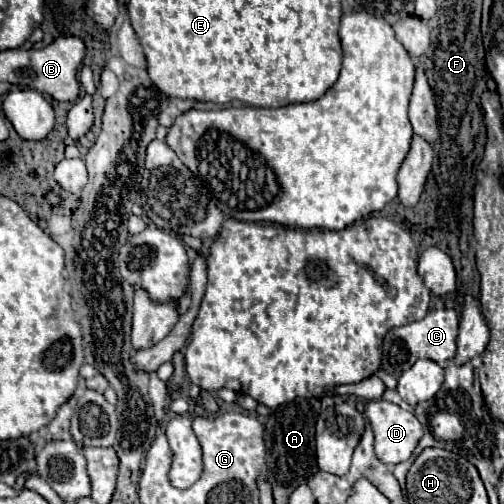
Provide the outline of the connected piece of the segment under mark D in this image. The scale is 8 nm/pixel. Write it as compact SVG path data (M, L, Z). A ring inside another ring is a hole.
M383 399L369 401L365 405L365 417L375 435L375 455L385 465L407 461L423 437L423 427L417 417L395 403Z

